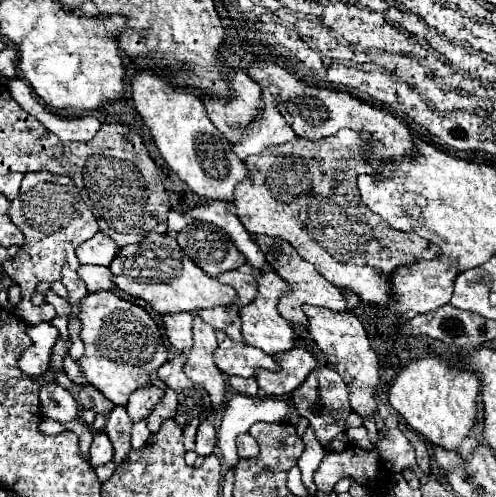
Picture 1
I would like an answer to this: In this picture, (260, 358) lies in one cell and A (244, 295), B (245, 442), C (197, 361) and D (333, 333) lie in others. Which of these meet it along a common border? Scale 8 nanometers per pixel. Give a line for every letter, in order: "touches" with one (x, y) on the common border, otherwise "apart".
A: apart
B: apart
C: touches (215, 352)
D: apart

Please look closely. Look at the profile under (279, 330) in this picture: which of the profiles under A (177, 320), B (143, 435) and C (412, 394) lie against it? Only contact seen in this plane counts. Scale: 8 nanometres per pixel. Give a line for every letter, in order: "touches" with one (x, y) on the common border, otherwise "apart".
A: apart
B: apart
C: apart

